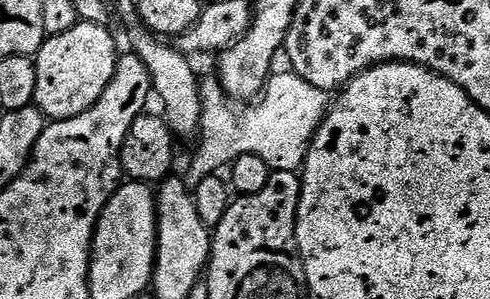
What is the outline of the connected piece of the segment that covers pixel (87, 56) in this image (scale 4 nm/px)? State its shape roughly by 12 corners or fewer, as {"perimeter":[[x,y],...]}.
{"perimeter":[[81,21],[35,55],[35,104],[87,111],[117,74],[117,41]]}

